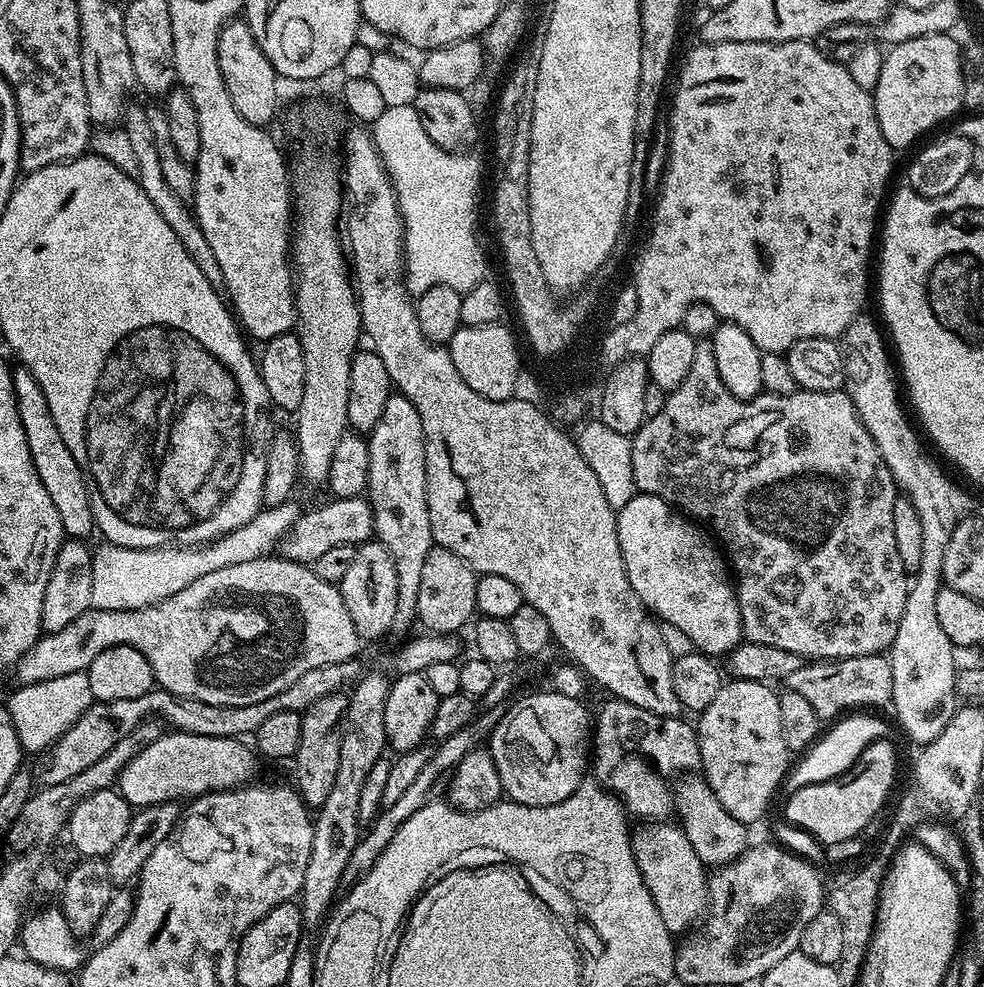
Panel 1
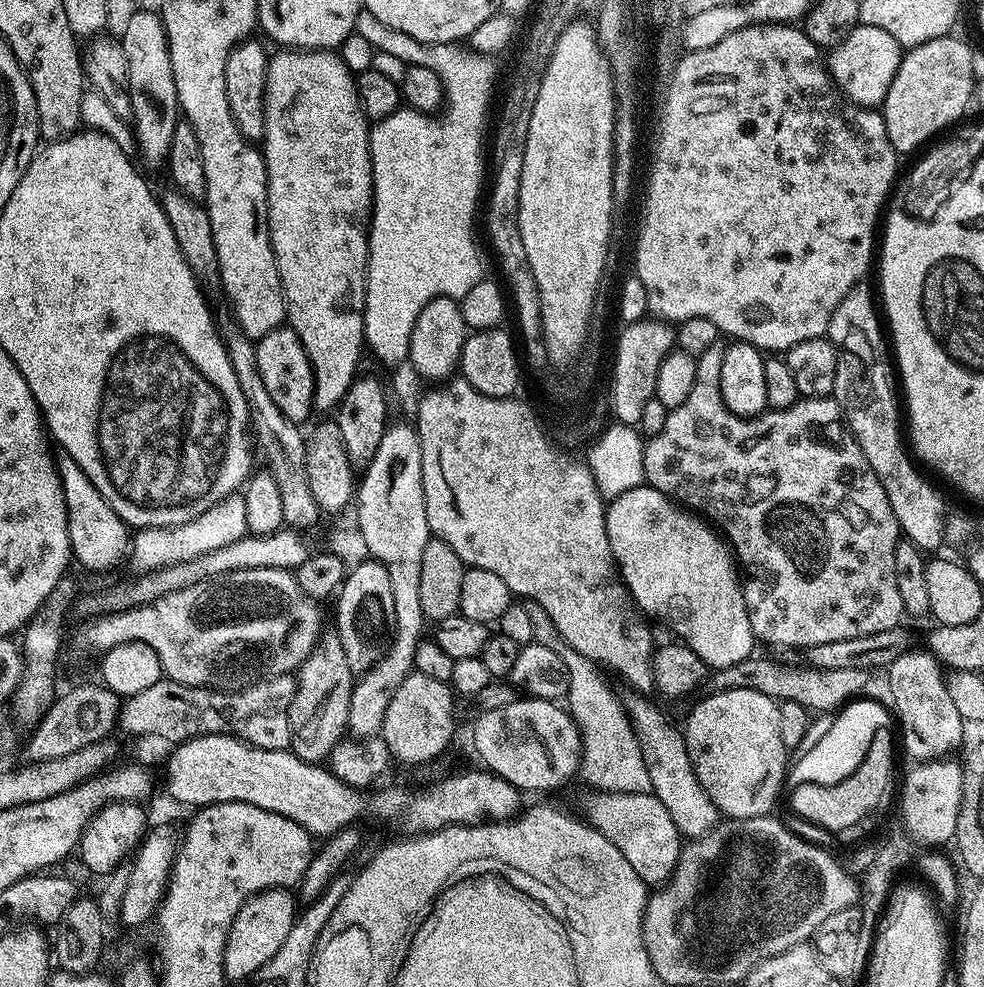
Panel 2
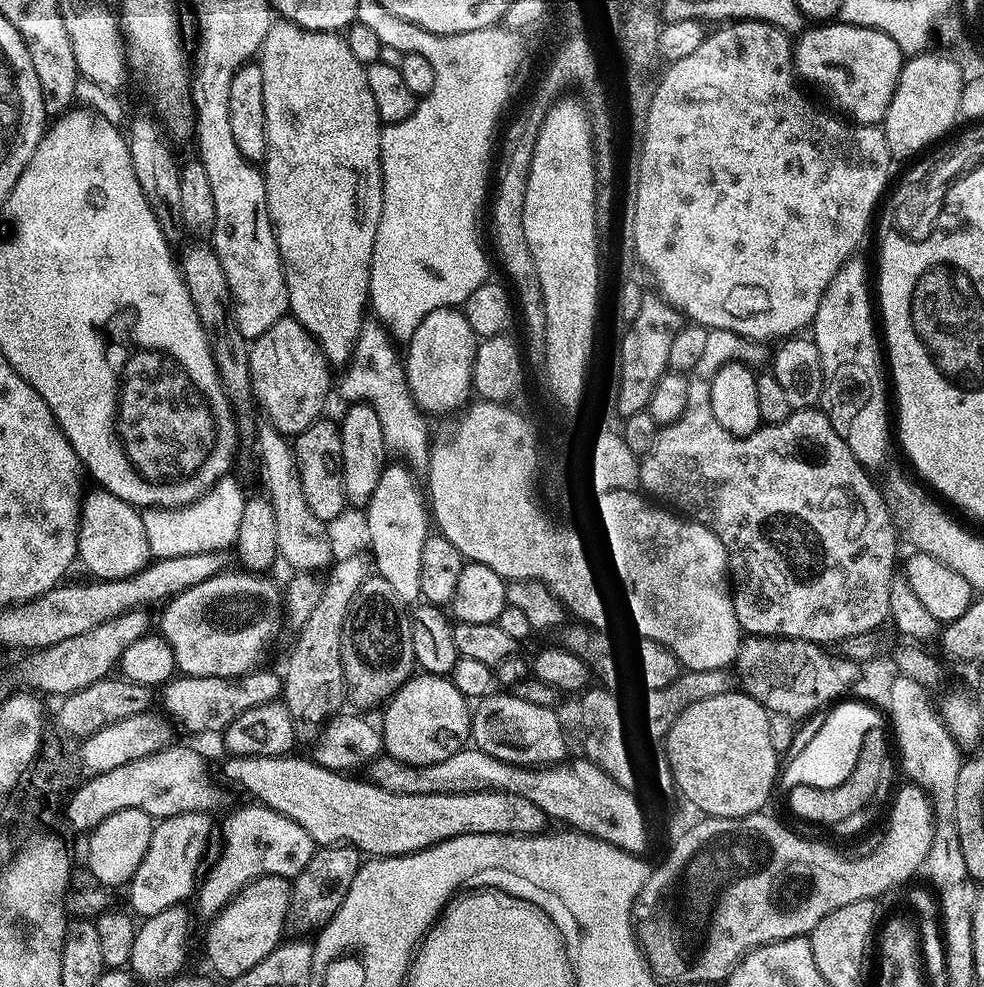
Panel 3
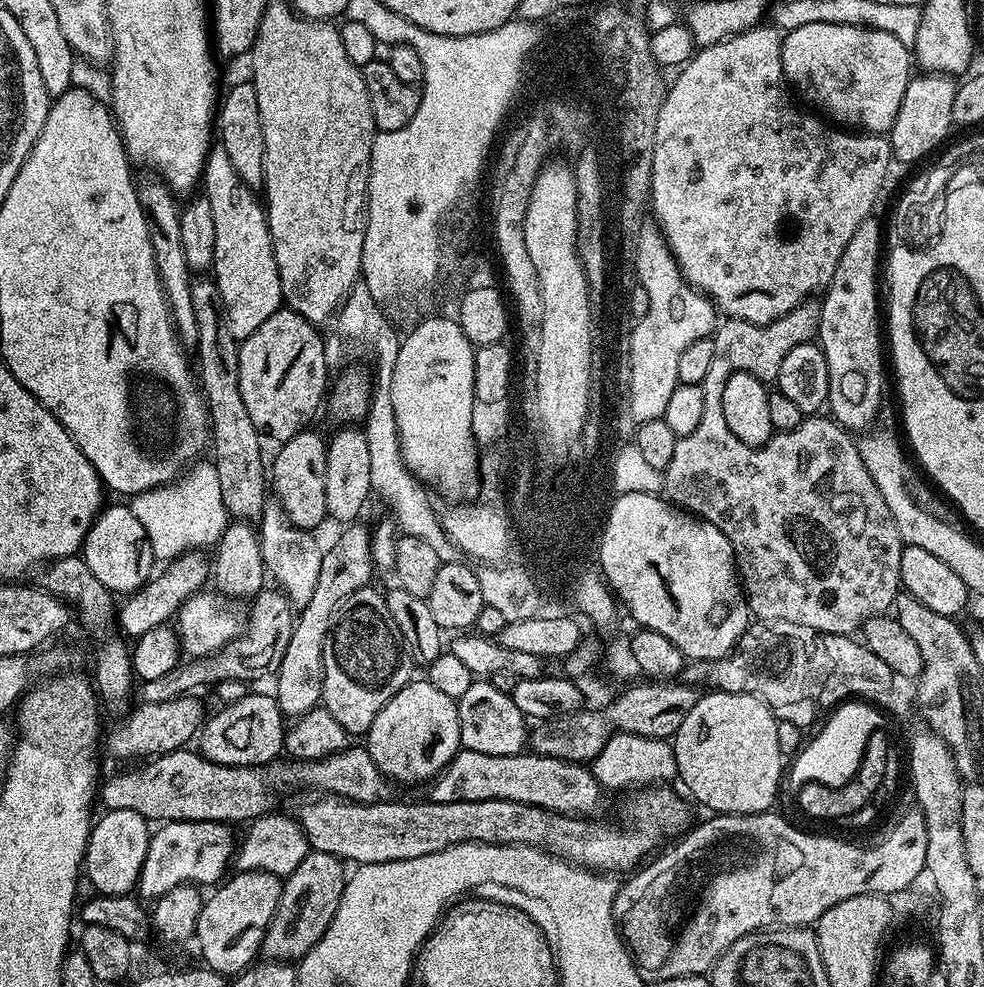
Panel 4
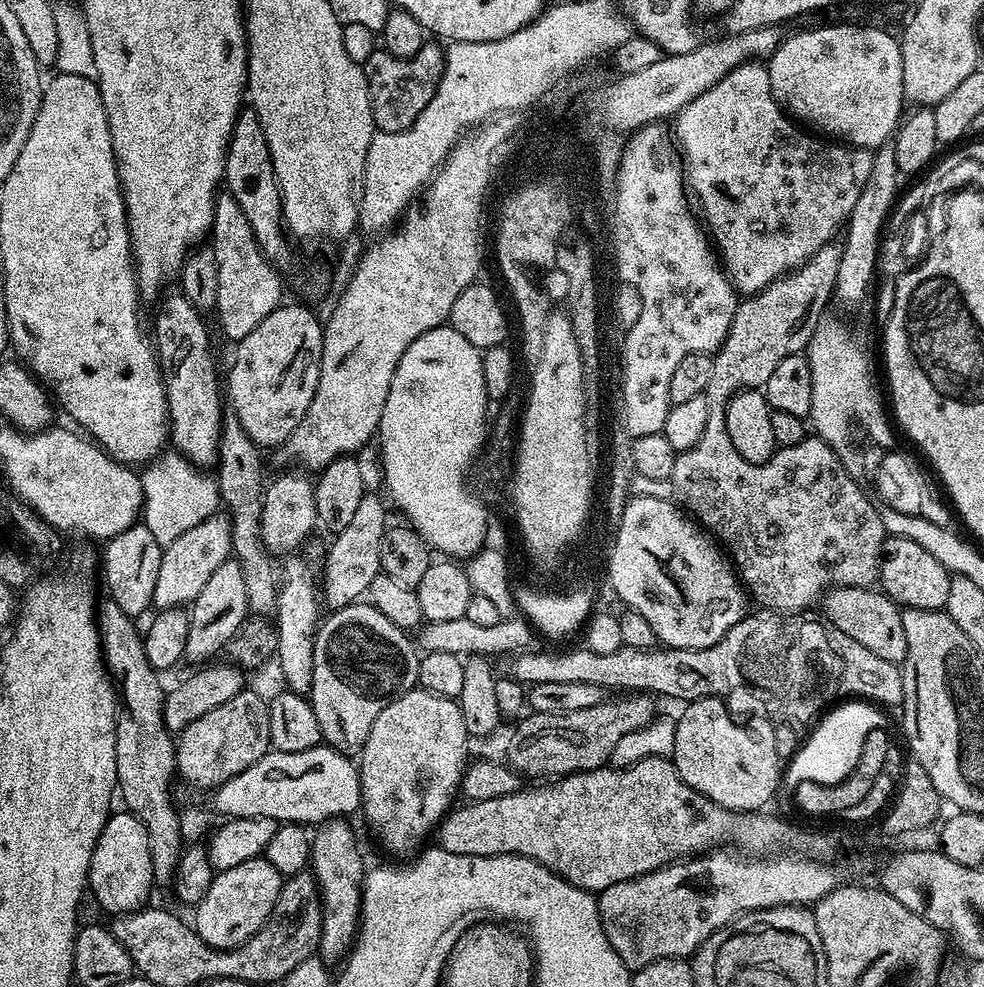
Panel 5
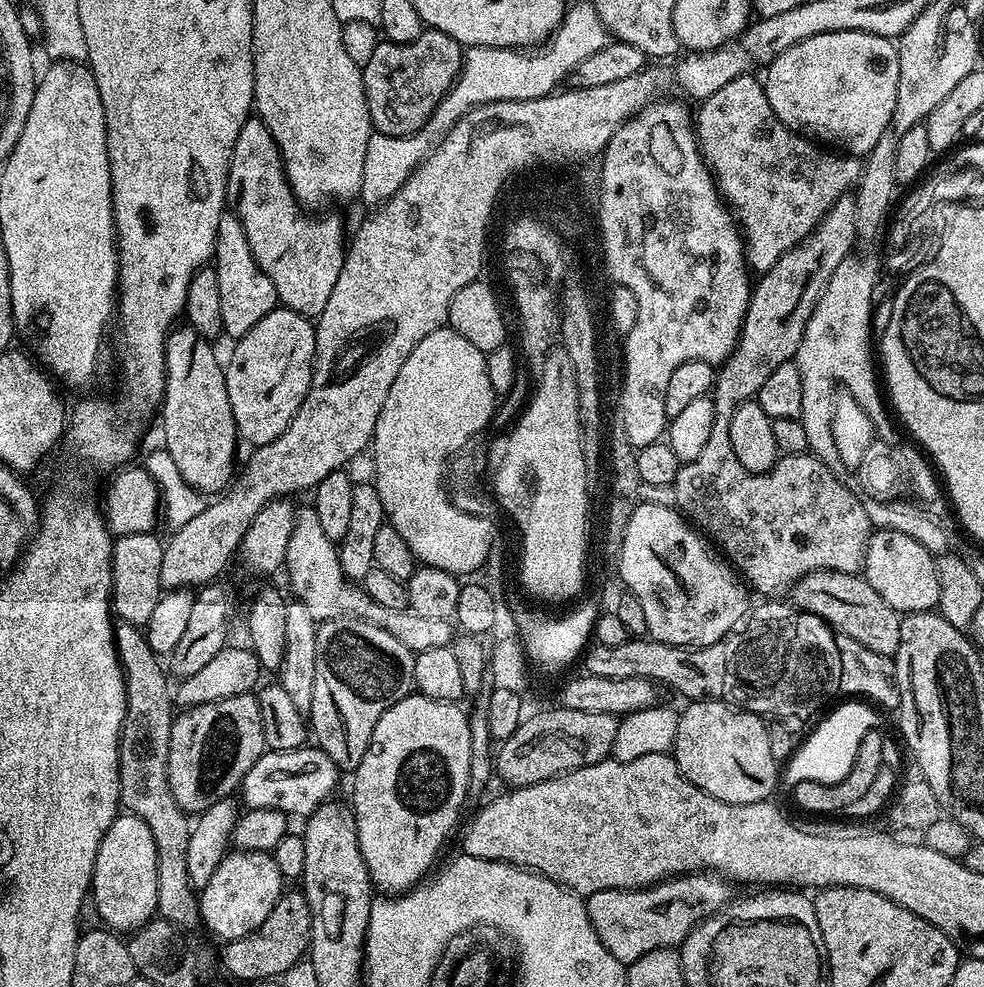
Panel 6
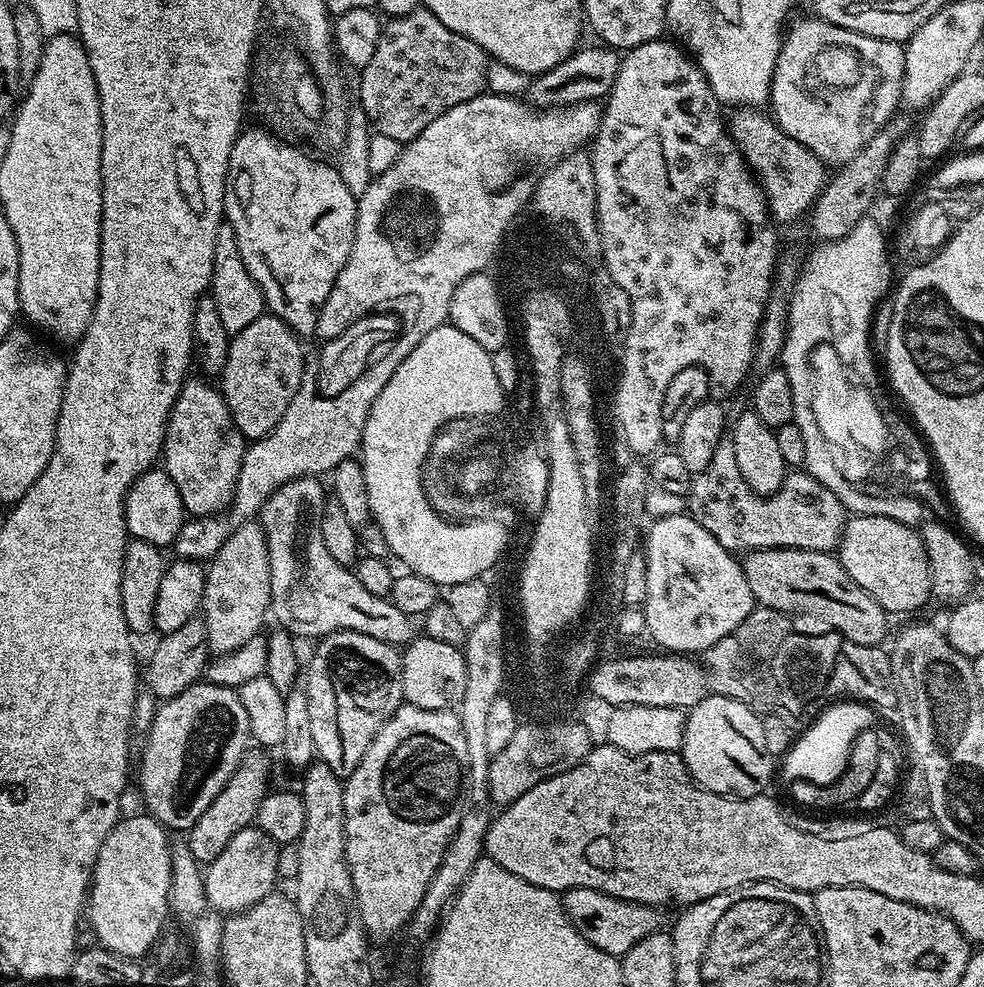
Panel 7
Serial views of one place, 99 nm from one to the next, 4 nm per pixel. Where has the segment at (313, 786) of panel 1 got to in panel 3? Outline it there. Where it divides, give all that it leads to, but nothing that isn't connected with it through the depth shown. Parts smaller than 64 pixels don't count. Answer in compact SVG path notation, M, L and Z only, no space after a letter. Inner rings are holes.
M350 555L337 559L331 565L336 576L326 576L322 598L318 606L310 610L310 618L299 625L296 645L288 656L288 665L282 668L282 702L288 708L297 741L315 741L321 729L341 711L340 703L346 700L340 639L352 596L360 582L370 576L370 568L368 572L367 566L360 560L359 555ZM308 684L317 684L320 688L311 688Z

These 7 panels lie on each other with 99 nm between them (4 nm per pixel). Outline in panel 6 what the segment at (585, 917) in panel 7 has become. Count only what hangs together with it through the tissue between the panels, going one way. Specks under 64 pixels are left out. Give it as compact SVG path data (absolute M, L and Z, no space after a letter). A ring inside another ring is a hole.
M705 870L673 876L646 888L598 890L586 897L588 917L606 950L627 966L642 958L642 954L650 954L650 950L683 944L697 924L733 899L734 893L728 889L728 884L725 877Z

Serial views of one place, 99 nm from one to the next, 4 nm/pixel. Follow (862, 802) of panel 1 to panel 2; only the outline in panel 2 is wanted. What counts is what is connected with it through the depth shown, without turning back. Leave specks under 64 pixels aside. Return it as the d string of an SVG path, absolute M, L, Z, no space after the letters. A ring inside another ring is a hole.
M891 727L878 729L870 741L865 757L857 769L848 777L833 785L802 784L791 789L792 808L804 820L817 824L832 834L854 826L854 822L869 819L872 811L880 804L880 799L888 792L888 783L892 780L892 763L896 760L898 744L892 741Z

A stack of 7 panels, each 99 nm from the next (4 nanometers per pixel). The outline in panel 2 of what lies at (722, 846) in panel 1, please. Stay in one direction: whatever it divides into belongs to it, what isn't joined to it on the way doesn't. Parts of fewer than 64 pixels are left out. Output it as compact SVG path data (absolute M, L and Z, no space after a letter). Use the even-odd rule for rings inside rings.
M632 694L629 697L629 700L626 700L628 719L631 720L635 736L640 742L640 753L650 774L652 795L660 799L662 806L666 806L666 811L670 813L670 818L674 818L674 826L681 837L707 836L721 823L722 813L714 806L706 790L702 790L698 774L694 774L694 766L686 750L683 731L679 727L674 728L671 722L648 701L647 695Z

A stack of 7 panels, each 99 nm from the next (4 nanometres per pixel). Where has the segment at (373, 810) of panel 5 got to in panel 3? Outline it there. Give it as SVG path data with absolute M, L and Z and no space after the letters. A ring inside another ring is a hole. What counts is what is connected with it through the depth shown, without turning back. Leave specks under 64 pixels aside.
M413 674L391 693L390 699L382 723L382 748L395 760L404 764L437 764L442 758L450 758L469 739L469 701L453 687L448 676Z

